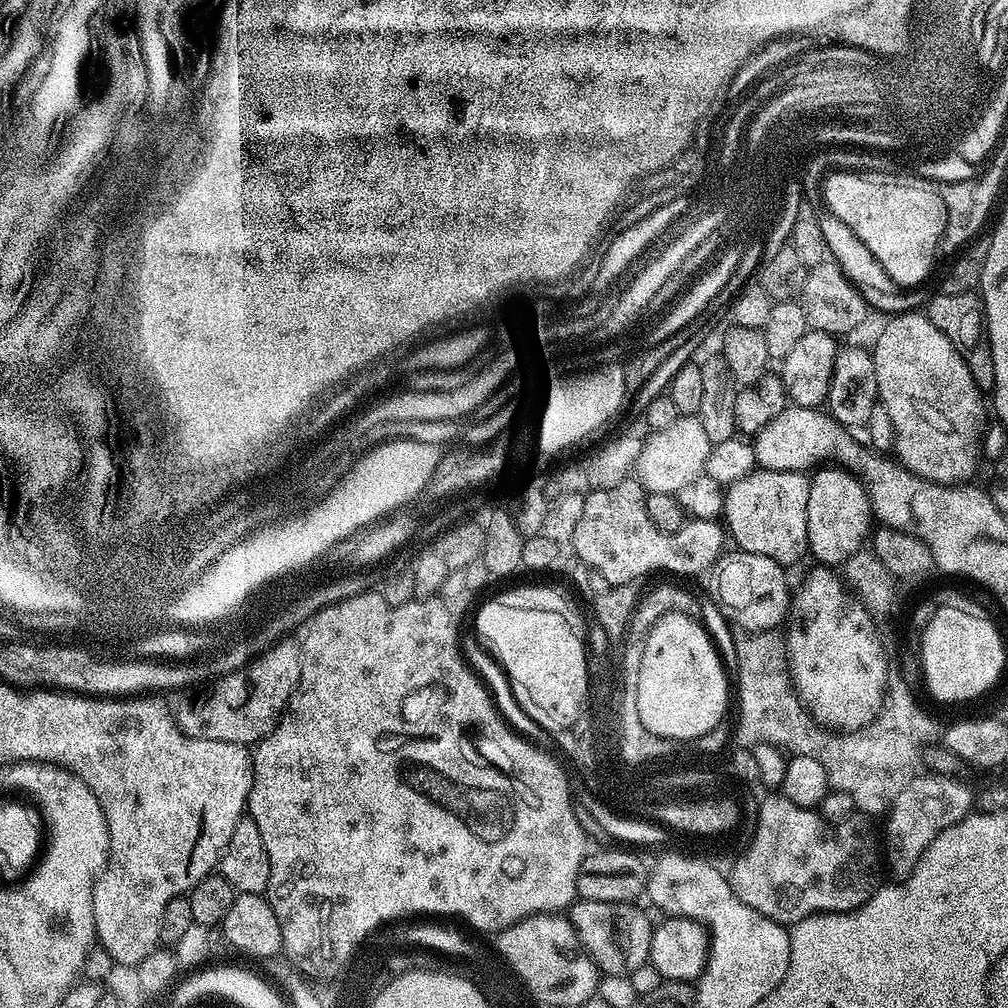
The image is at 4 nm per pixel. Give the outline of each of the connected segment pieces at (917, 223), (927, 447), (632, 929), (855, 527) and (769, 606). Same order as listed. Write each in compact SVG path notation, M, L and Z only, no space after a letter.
M836 170L831 174L833 176L825 175L822 181L822 200L828 203L825 204L827 211L846 222L846 226L850 226L850 230L854 230L854 234L858 234L858 238L862 238L866 246L870 246L870 254L874 254L874 258L882 262L882 270L890 274L894 283L901 286L922 283L932 272L932 259L938 256L947 220L946 206L937 194L937 189L926 189L921 182L903 185L897 180L891 183L880 174L861 174L849 170Z
M925 313L893 315L871 355L875 362L879 401L886 406L893 423L895 459L918 478L935 484L960 486L971 481L968 479L982 464L982 441L990 412L985 409L983 389L974 382L966 362L950 340L930 322Z
M577 899L572 907L567 909L566 915L576 928L580 945L594 961L597 969L606 976L629 976L638 966L649 963L648 951L652 941L653 921L648 921L648 916L642 909L636 908L635 903L629 902L594 902L593 900Z
M824 466L813 471L810 476L810 502L806 502L806 526L809 553L813 557L816 555L824 564L843 565L854 553L865 547L873 531L874 517L872 504L868 500L868 491L851 472L839 466Z
M739 550L725 551L710 569L713 592L711 595L716 604L723 609L727 619L737 627L779 629L785 623L790 607L790 589L785 569L785 565L774 562L774 558L766 558L766 554Z

